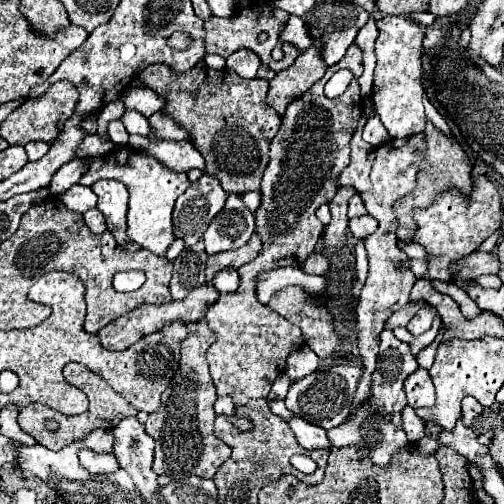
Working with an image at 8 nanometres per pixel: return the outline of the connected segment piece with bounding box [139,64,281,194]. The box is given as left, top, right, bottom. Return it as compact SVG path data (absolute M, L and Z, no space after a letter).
M151 64L147 66L147 70L143 70L139 74L139 80L149 86L151 90L155 90L159 96L165 98L167 106L165 106L165 114L169 114L177 124L181 124L193 138L195 148L201 152L201 156L207 162L207 174L215 176L223 190L227 194L235 192L235 194L245 194L251 190L259 190L261 184L261 176L263 170L269 162L269 144L275 138L279 126L281 126L281 118L275 110L271 110L265 102L267 90L269 90L269 82L267 80L245 80L241 76L237 76L233 70L211 70L207 66L201 68L191 68L183 74L171 70L171 66L167 64Z

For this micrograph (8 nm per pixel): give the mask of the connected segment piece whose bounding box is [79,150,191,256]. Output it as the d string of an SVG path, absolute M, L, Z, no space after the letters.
M111 150L101 158L87 160L87 170L79 178L79 184L91 186L91 184L95 184L97 180L103 180L103 178L119 180L129 190L127 236L131 240L135 240L141 248L145 248L145 250L149 250L157 256L165 256L165 250L175 240L173 222L171 222L171 212L173 212L173 206L175 206L175 200L191 184L187 180L187 176L181 174L181 172L169 170L167 166L163 166L161 162L157 162L155 158L145 154L143 150L131 150L131 156L129 156L127 164L119 164L115 160L115 150Z

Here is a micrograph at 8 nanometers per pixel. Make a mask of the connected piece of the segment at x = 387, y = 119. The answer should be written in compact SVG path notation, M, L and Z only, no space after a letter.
M385 16L377 22L379 38L375 42L377 66L373 78L371 102L379 114L383 126L391 138L407 138L425 130L425 112L423 112L423 84L421 84L421 44L423 44L423 26L407 20L405 16Z

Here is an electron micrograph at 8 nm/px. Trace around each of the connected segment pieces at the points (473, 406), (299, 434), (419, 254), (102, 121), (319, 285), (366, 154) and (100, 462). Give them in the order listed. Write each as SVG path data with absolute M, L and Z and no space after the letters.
M471 396L463 398L463 422L467 426L471 426L473 420L481 414L483 414L483 406L479 402L475 402L475 398L471 398Z
M293 416L289 422L289 428L293 430L297 442L305 448L305 450L317 450L317 448L329 448L329 440L327 440L327 432L319 426L313 426L309 422L303 422L303 418Z
M398 241L398 247L403 250L409 258L416 258L416 259L427 259L428 254L425 252L425 249L415 243L407 244L403 241Z
M123 100L109 102L109 106L103 108L101 114L99 114L99 128L97 128L97 134L103 136L103 138L107 138L107 124L109 124L111 120L115 120L115 118L121 118L123 112L125 112Z
M287 266L287 268L275 268L275 270L269 270L269 272L261 272L257 276L257 298L259 302L267 304L269 298L279 292L281 288L285 286L299 286L299 288L305 288L305 290L323 290L327 286L327 280L321 278L321 276L313 276L313 274L305 274L301 268L293 268L293 266Z
M363 108L363 114L361 114L355 134L351 138L351 164L337 178L339 186L353 186L357 192L365 192L371 188L369 172L375 162L375 148L361 138L361 130L363 130L367 118L369 118L369 114Z
M79 450L79 462L83 468L87 468L91 474L103 474L103 472L115 472L119 468L117 458L107 452L93 452L93 450Z

